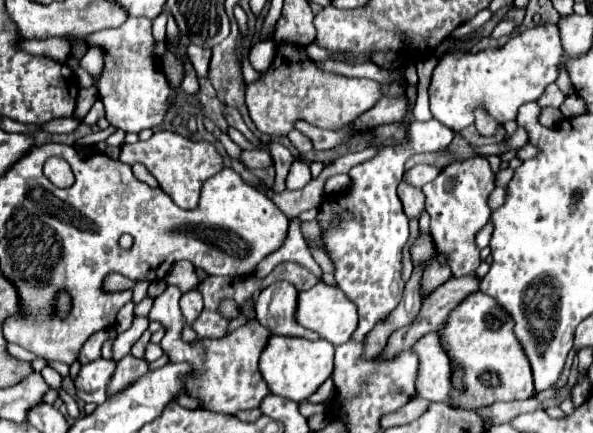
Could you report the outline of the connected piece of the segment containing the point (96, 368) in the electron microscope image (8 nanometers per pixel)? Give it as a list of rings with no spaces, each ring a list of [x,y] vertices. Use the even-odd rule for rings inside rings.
[[[98,358],[94,362],[88,362],[80,368],[78,376],[74,378],[76,396],[84,402],[102,404],[106,400],[106,386],[110,382],[110,376],[116,368],[114,360]]]

